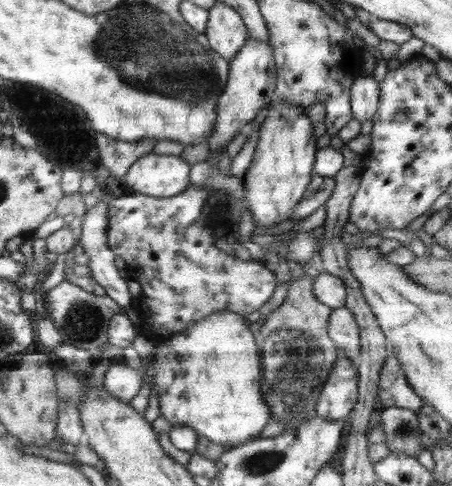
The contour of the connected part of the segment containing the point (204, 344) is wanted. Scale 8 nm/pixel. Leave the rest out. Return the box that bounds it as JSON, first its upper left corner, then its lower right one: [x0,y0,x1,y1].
[145,312,269,447]

